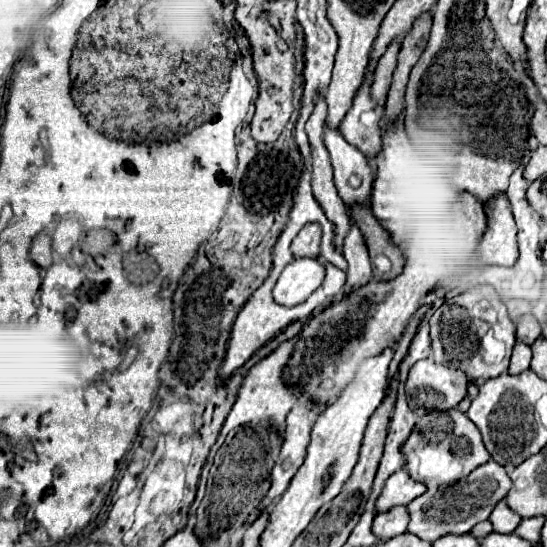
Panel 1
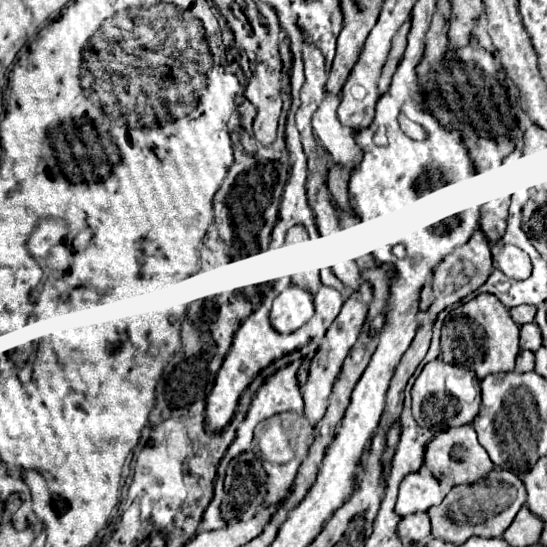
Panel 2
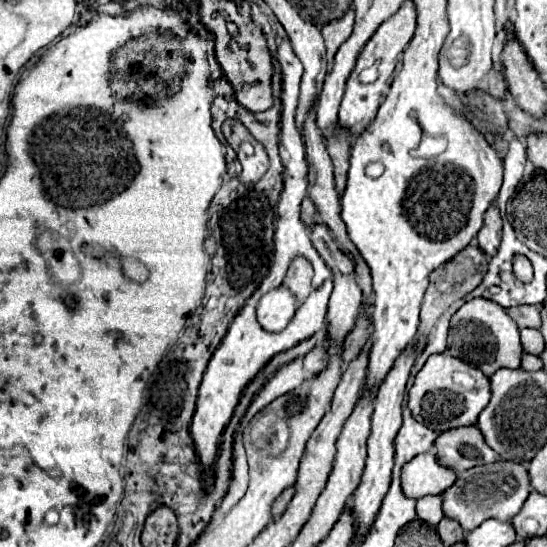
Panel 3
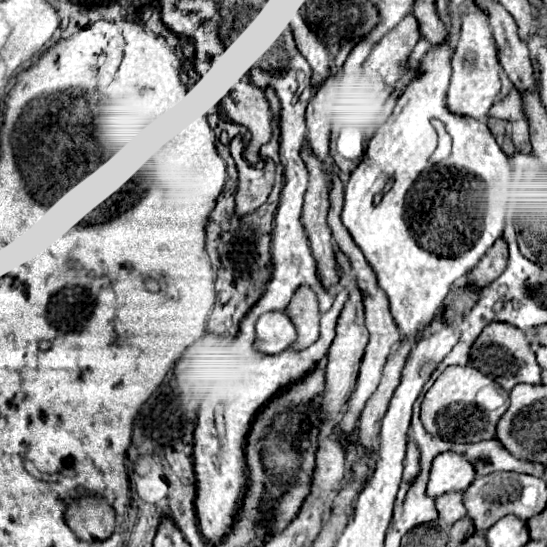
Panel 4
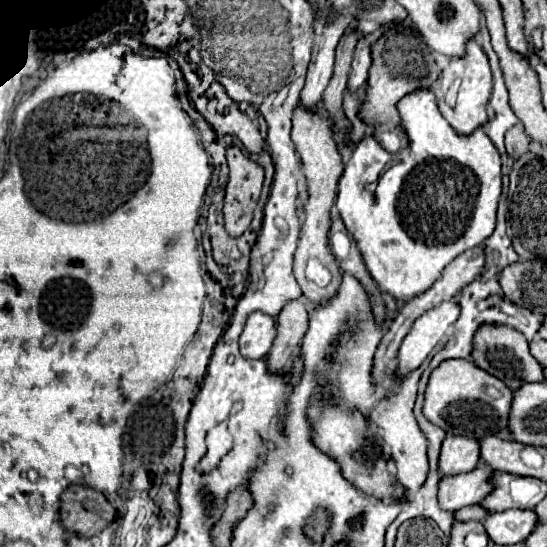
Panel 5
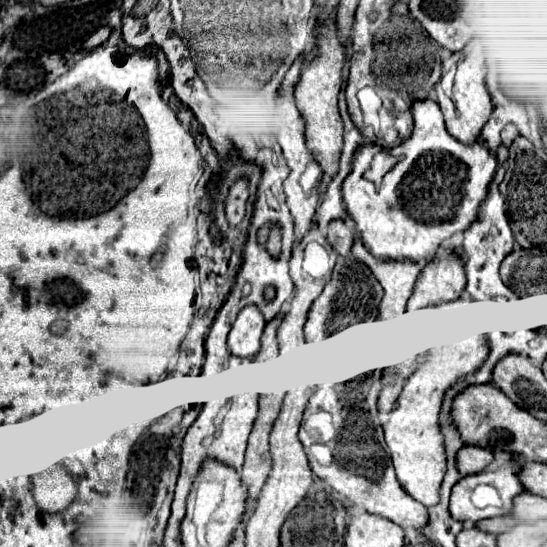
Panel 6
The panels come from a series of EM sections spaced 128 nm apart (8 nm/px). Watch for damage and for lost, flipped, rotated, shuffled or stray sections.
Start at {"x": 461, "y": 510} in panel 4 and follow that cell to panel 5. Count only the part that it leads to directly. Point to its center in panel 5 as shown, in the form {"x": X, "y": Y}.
{"x": 455, "y": 493}

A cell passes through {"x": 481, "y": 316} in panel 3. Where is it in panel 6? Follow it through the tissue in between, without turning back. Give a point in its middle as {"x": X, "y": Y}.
{"x": 526, "y": 386}

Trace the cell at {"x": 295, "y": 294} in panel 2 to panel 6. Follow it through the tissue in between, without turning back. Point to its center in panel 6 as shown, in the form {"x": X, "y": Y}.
{"x": 244, "y": 340}

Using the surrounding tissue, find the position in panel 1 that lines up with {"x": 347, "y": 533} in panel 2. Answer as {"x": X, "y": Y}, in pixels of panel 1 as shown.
{"x": 343, "y": 522}

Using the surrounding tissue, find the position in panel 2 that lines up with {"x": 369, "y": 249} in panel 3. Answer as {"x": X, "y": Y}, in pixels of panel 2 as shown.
{"x": 373, "y": 261}

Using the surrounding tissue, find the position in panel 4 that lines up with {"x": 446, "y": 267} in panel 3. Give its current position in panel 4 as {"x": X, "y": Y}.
{"x": 457, "y": 278}

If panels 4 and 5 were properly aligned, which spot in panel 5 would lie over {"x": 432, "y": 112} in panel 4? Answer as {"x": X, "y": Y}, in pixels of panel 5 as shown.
{"x": 424, "y": 103}

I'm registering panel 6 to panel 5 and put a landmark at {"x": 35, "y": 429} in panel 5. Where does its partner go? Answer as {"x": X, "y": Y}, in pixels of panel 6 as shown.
{"x": 29, "y": 406}

